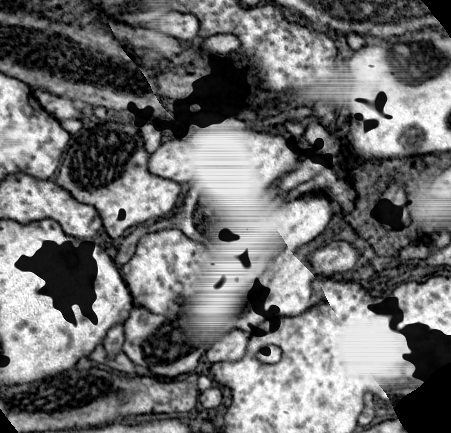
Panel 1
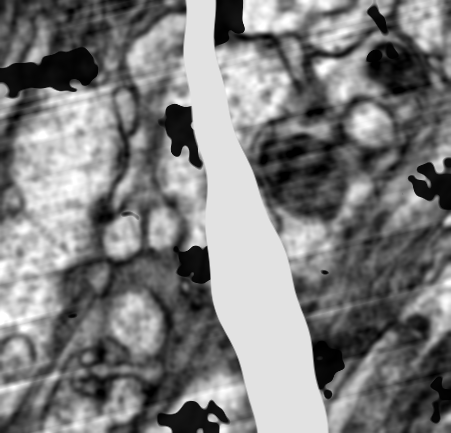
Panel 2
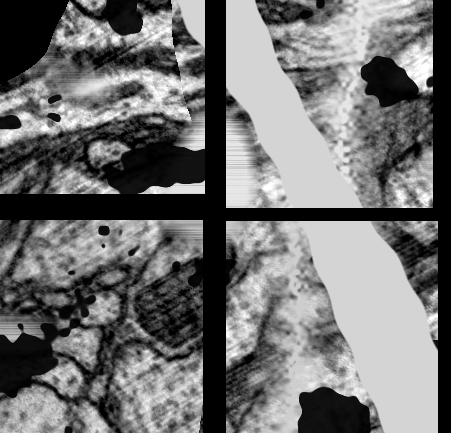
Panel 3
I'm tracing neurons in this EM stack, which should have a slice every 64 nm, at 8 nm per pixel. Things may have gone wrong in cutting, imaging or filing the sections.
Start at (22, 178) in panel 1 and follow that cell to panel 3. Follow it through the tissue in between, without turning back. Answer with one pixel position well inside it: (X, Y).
(59, 373)

